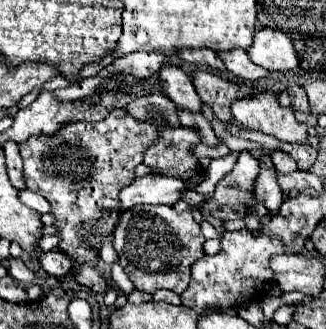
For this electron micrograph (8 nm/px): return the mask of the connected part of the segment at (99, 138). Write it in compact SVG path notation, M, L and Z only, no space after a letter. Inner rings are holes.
M118 109L98 123L70 123L52 137L30 137L20 145L26 187L40 193L52 205L52 215L56 217L54 225L58 227L58 235L62 239L58 249L74 261L74 267L78 269L76 281L96 293L104 293L108 289L108 281L100 275L96 263L102 237L116 227L120 217L118 193L134 181L134 167L144 161L144 153L154 141L158 141L158 129L152 123L136 121L126 115L124 109Z

